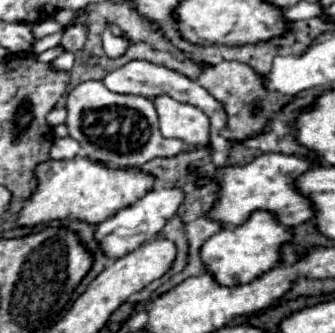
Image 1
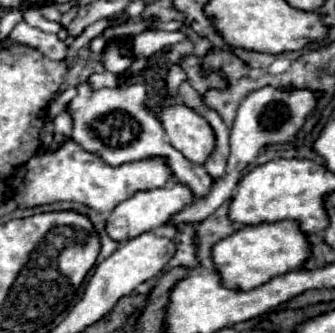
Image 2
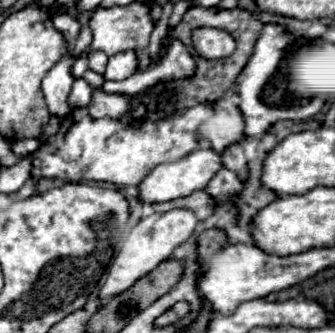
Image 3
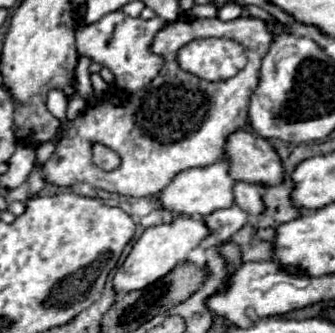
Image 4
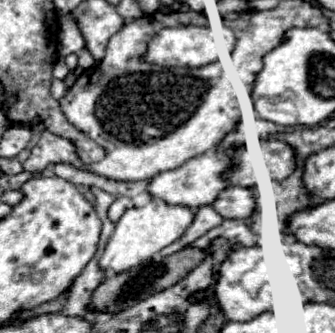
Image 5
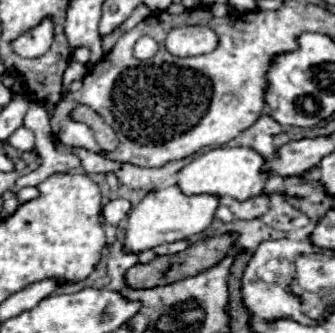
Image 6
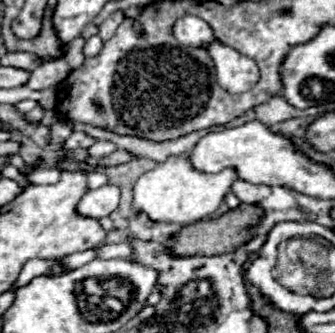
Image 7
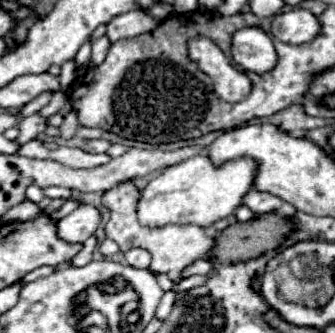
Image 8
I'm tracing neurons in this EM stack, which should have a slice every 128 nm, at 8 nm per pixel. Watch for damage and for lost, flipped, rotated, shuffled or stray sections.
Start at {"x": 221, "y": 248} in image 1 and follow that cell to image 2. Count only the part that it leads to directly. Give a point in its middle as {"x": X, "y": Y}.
{"x": 257, "y": 253}

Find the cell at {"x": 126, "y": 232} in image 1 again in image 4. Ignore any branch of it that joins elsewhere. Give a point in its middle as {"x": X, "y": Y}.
{"x": 196, "y": 193}

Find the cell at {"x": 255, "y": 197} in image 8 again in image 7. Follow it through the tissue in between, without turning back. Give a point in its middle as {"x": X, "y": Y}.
{"x": 253, "y": 194}

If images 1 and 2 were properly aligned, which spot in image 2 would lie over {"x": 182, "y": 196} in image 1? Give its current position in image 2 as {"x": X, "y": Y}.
{"x": 175, "y": 200}

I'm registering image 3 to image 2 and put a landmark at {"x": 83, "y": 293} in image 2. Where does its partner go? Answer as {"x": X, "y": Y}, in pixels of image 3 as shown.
{"x": 102, "y": 275}

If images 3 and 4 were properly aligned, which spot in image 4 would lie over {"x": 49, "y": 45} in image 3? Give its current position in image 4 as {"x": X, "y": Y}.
{"x": 57, "y": 57}

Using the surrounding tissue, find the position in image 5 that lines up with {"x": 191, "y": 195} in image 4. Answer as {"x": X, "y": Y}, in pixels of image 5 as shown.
{"x": 163, "y": 190}

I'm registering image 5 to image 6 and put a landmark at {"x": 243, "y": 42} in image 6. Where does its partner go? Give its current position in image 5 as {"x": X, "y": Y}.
{"x": 249, "y": 40}

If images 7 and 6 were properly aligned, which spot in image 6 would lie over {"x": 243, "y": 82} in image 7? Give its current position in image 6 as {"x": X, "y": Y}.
{"x": 243, "y": 97}

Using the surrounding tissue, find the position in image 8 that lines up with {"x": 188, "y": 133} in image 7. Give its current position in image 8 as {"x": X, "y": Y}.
{"x": 188, "y": 147}

